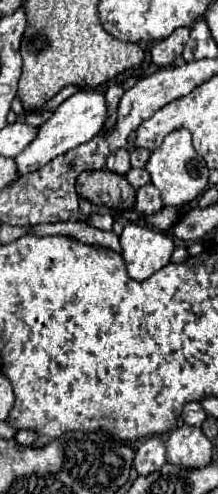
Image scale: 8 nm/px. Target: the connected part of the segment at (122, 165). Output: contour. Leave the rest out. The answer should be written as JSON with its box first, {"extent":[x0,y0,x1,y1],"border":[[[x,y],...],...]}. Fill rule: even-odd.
{"extent":[107,149,131,175],"border":[[[117,149],[115,153],[111,153],[107,157],[107,169],[113,171],[113,173],[119,173],[119,175],[125,175],[131,169],[129,151],[127,149]]]}

